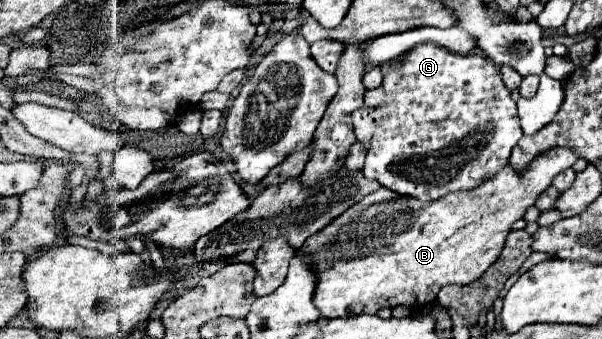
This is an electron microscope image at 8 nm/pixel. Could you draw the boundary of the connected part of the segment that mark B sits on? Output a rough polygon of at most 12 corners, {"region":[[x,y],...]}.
{"region":[[577,161],[511,163],[433,203],[353,205],[297,257],[321,317],[435,303],[499,257]]}

